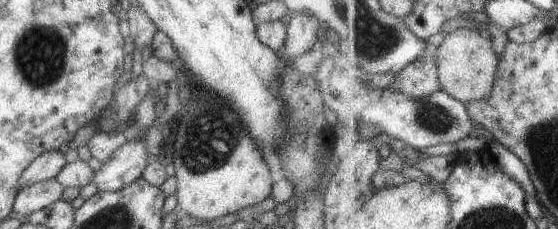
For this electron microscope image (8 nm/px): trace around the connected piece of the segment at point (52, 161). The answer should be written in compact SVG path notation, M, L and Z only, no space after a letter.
M59 150L43 152L19 176L19 190L23 190L25 186L31 186L31 184L37 184L37 182L55 179L65 164L68 164L67 160Z

